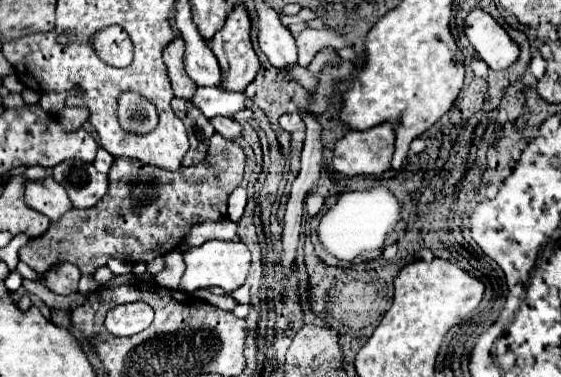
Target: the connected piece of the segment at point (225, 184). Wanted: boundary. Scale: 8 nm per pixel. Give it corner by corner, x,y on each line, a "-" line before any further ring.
214,133
208,145
208,155
202,163
194,167
180,167
178,171
158,171
154,167
146,167
134,159
116,159
114,167
108,173
110,189
106,199
100,199
90,209
70,209
62,219
50,225
46,235
30,239
20,249
20,261
28,263
36,273
46,273
54,263
68,261
80,269
80,273
94,273
98,267
106,265
110,259
118,259
124,263
150,263
160,255
174,251
190,229
204,221
220,221
226,219
228,197
230,193
240,187
244,175
246,155
242,147
222,135

